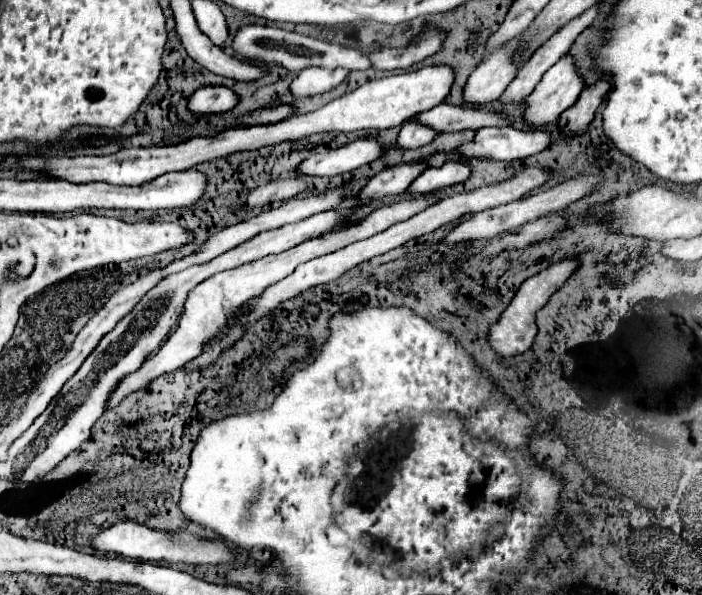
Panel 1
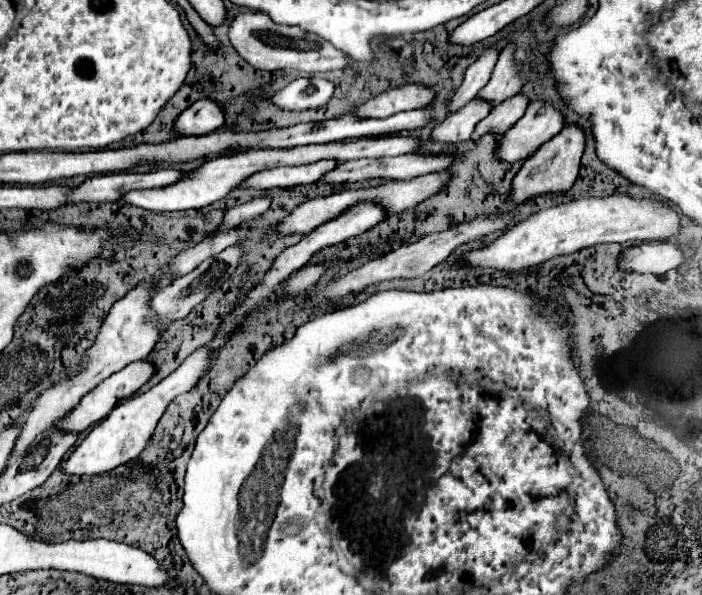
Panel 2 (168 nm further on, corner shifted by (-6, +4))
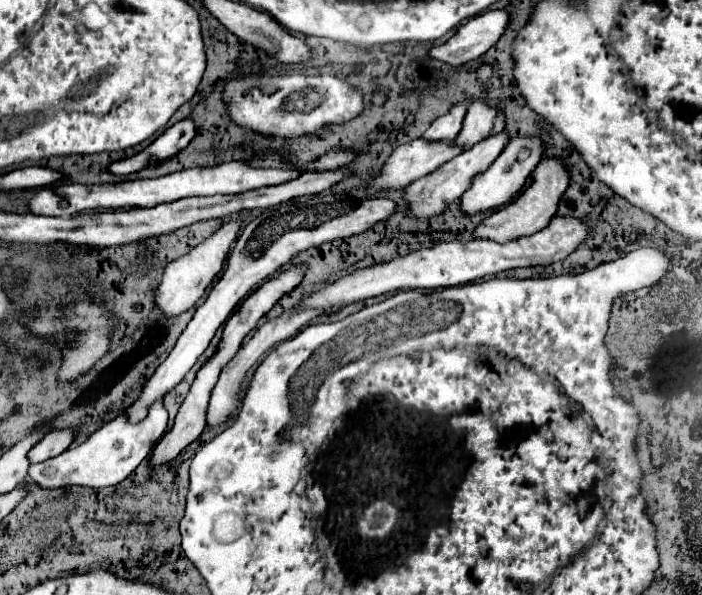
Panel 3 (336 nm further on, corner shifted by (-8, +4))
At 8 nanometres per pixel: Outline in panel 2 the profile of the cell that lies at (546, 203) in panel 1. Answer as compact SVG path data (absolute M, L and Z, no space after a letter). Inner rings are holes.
M502 211L502 213L484 213L484 215L478 215L476 219L472 221L464 221L456 227L450 227L446 231L440 231L440 233L432 233L432 235L426 235L422 237L420 241L416 243L406 243L406 245L400 245L400 247L394 247L392 251L388 251L386 255L382 257L376 257L368 263L364 263L362 267L350 271L348 275L344 275L342 279L338 281L332 281L324 291L318 291L314 295L310 295L310 299L314 303L322 301L322 299L336 299L336 297L344 297L348 293L360 293L364 291L368 285L372 283L378 283L378 281L384 281L384 279L414 279L414 277L422 277L424 273L428 273L434 265L442 263L456 247L464 245L464 243L470 243L474 239L482 239L494 231L506 231L508 227L514 225L514 213L510 211Z

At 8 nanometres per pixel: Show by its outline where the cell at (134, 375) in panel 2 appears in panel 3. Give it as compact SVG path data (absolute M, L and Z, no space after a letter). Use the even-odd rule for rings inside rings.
M52 431L48 435L44 435L30 451L28 451L28 461L30 463L42 463L46 459L58 457L60 453L64 453L68 449L68 445L72 443L76 431Z

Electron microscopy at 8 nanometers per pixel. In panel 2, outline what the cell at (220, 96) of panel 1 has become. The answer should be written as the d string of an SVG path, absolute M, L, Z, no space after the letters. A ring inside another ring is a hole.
M200 99L196 103L192 103L178 119L176 119L176 125L174 129L180 133L180 135L206 135L210 131L216 131L224 125L224 111L220 111L220 103L218 101L212 101L212 99Z

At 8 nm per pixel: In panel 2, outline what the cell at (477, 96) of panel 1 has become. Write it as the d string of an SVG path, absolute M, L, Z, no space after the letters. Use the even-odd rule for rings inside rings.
M472 99L460 111L448 115L442 123L436 123L432 137L442 143L458 143L472 137L476 123L480 123L492 111L492 103L486 99Z

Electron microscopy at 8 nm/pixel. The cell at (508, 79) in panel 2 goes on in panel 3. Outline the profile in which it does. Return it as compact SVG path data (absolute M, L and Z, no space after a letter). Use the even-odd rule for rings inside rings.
M476 101L468 107L462 131L458 133L454 143L458 143L458 147L468 151L470 147L474 147L474 143L478 143L478 139L486 139L486 135L494 135L502 129L504 129L502 111L498 109L494 111L494 107Z

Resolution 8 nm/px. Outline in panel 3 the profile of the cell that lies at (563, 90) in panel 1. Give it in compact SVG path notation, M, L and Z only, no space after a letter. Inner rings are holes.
M528 137L512 139L506 145L506 149L496 157L496 161L488 167L488 171L482 175L476 175L472 189L466 191L460 199L460 211L464 215L476 215L476 213L492 211L506 203L512 203L520 195L528 175L534 171L536 163L540 159L540 155L542 155L542 143L538 139L528 139Z

